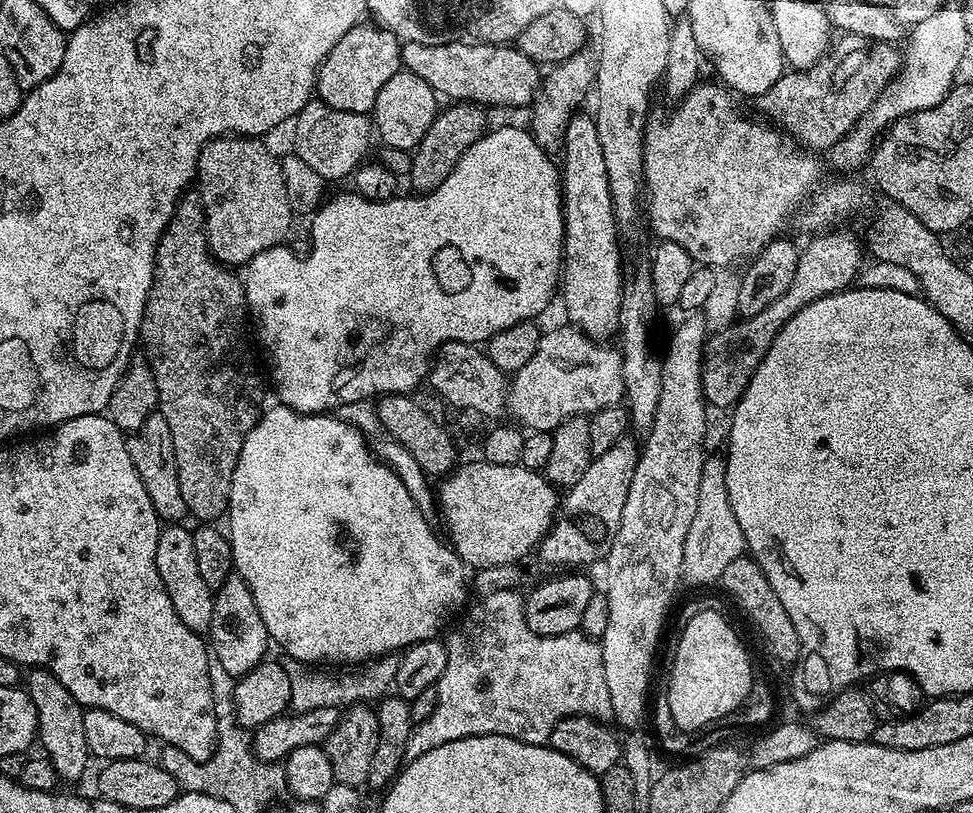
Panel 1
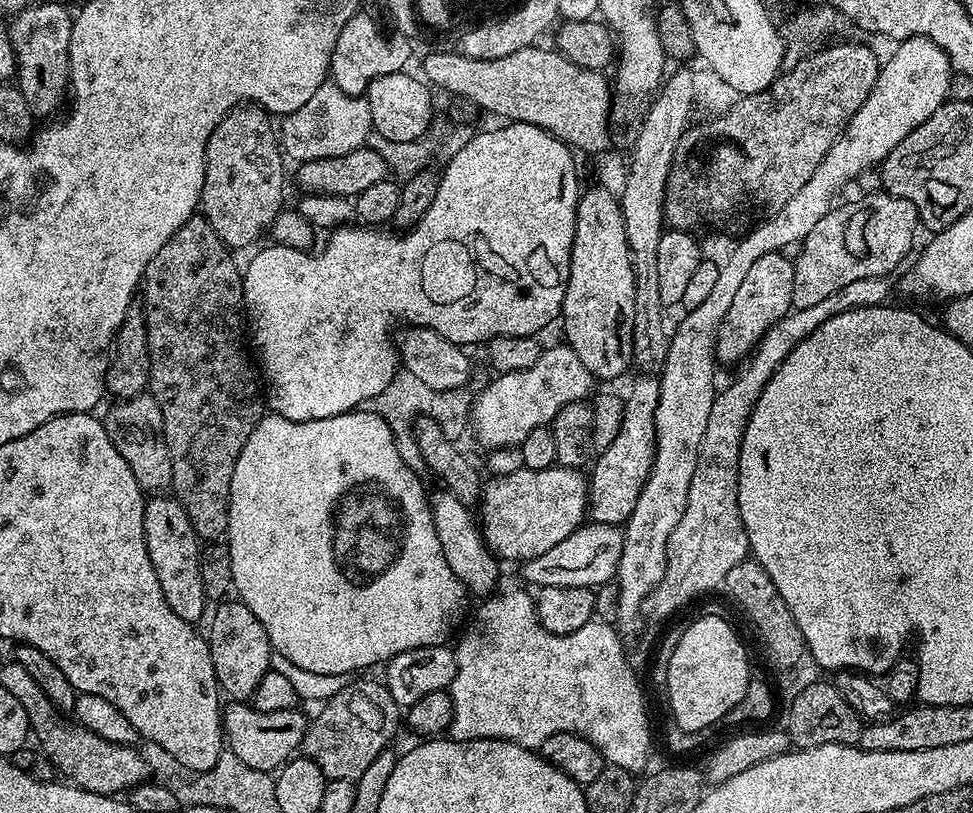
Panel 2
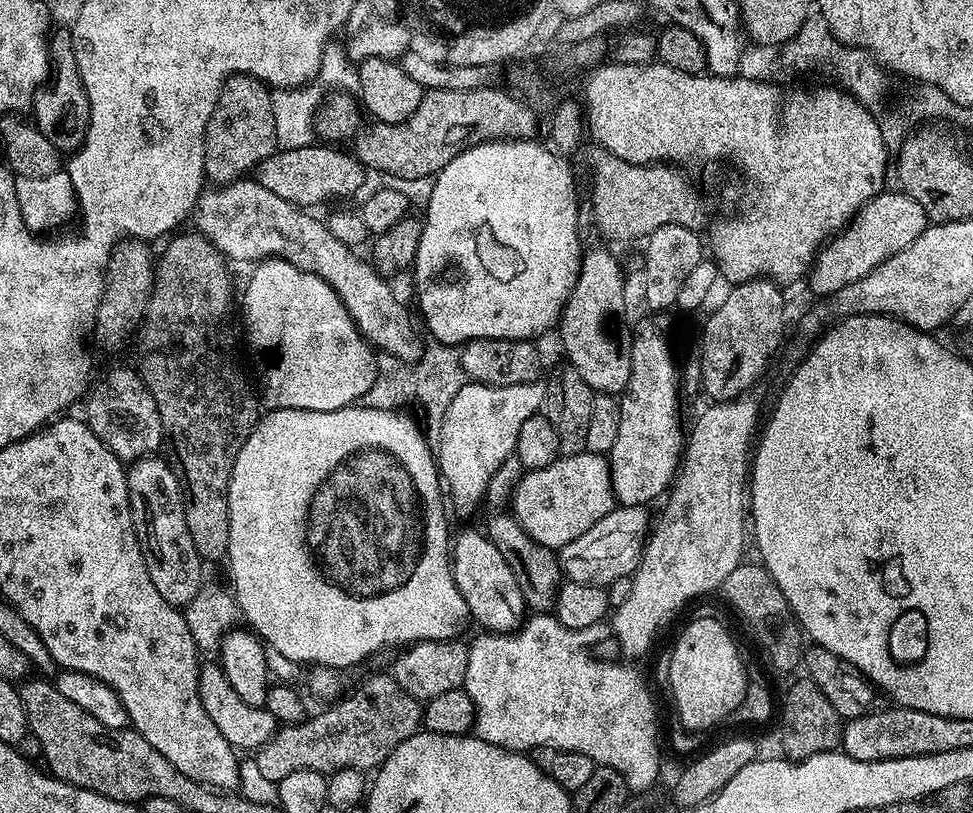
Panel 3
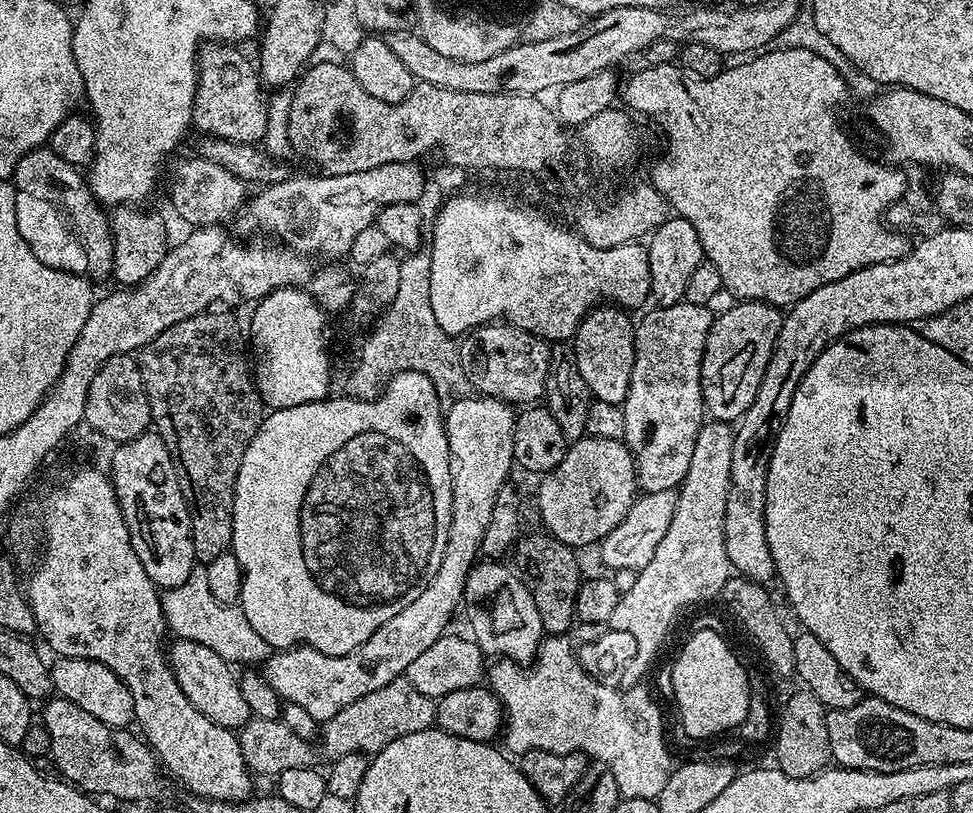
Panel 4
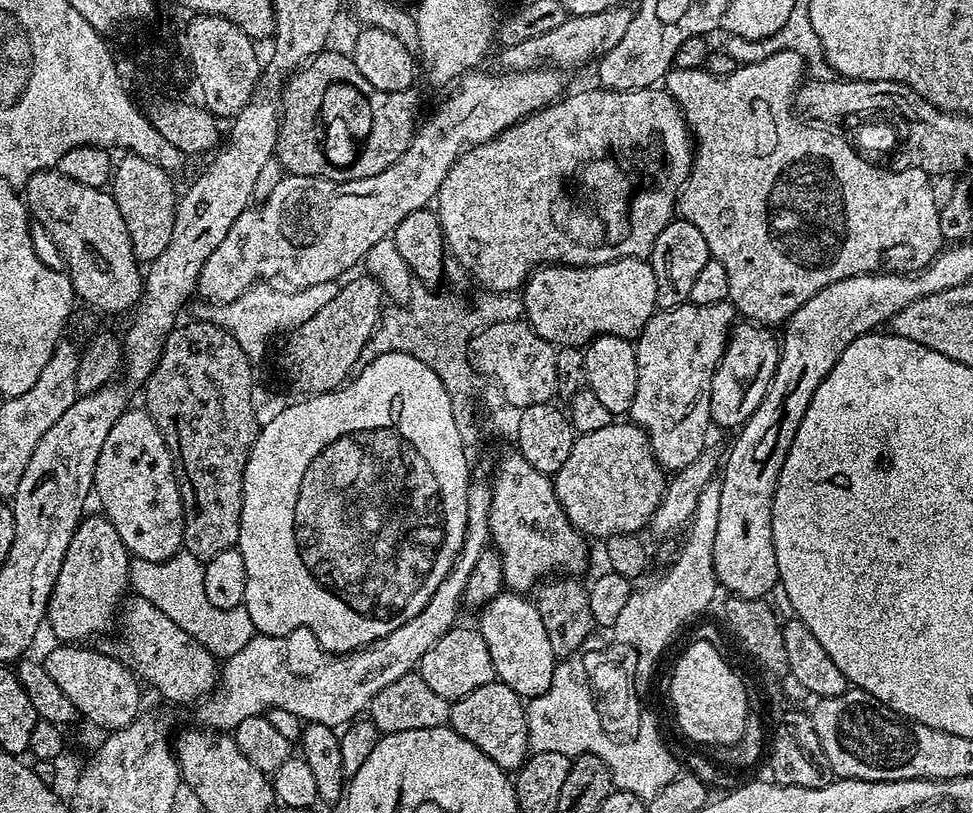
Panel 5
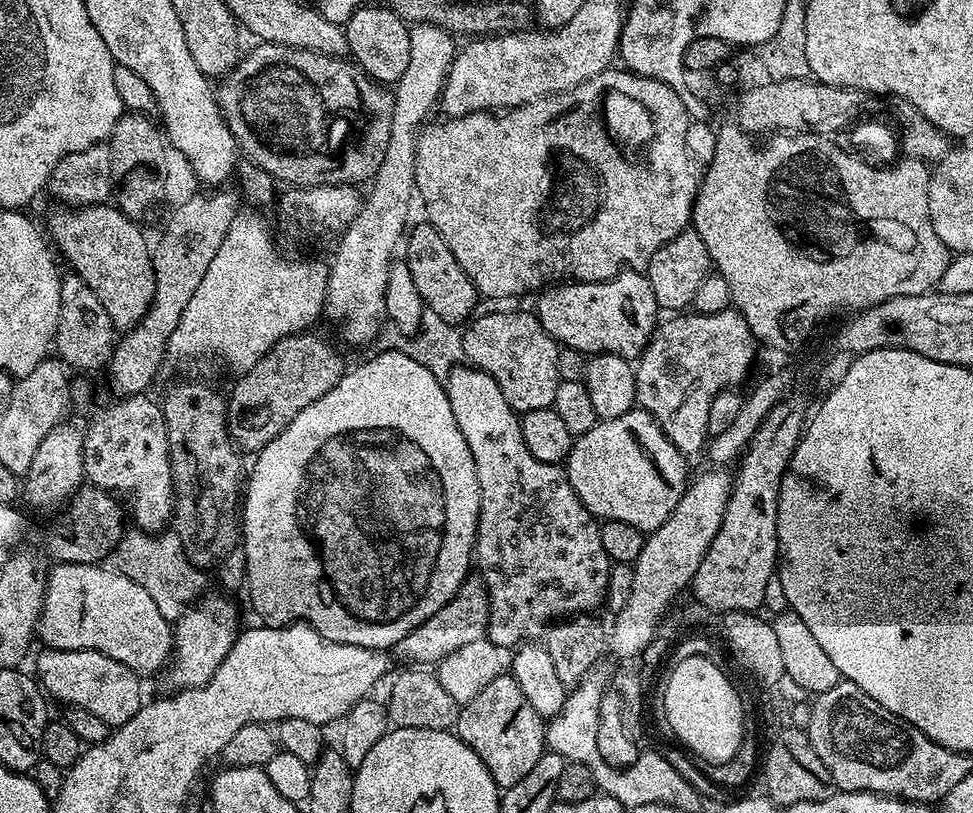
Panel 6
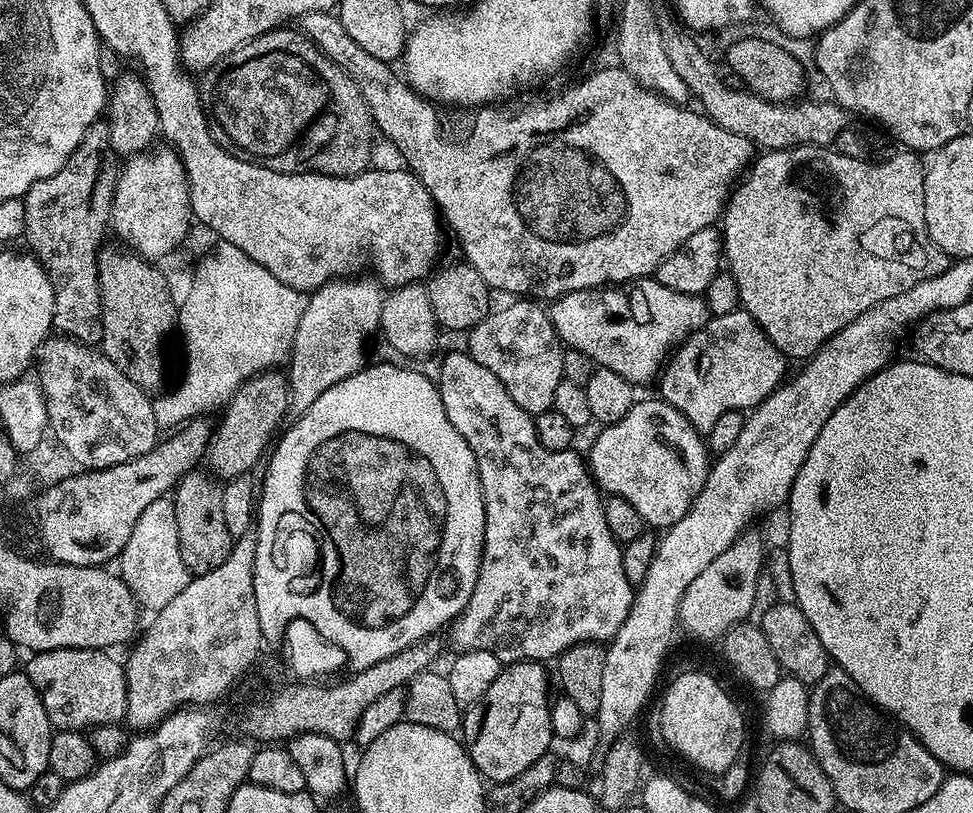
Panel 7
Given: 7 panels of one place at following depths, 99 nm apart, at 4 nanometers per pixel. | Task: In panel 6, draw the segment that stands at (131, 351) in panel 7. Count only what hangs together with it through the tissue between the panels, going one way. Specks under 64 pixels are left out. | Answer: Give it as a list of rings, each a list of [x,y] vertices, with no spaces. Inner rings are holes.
[[[111,203],[91,204],[85,208],[56,206],[48,216],[46,232],[55,251],[59,255],[61,252],[72,267],[69,269],[98,294],[98,302],[102,302],[117,330],[133,328],[144,317],[154,298],[156,279],[152,248],[140,227],[137,221]]]

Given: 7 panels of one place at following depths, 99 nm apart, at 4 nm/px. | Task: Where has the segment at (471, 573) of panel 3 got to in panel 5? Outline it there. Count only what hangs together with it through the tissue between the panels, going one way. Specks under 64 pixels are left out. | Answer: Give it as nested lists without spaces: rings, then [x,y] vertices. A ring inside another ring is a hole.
[[[504,590],[481,608],[479,616],[478,627],[489,647],[497,679],[510,686],[510,690],[522,698],[541,696],[552,682],[558,659],[549,645],[535,603],[521,593]]]

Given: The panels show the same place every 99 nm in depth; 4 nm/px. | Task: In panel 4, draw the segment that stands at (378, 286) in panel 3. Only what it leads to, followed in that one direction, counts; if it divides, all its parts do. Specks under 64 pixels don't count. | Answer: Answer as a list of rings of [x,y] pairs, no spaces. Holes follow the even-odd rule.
[[[189,154],[185,160],[175,160],[173,159],[166,168],[166,176],[169,176],[168,192],[172,195],[173,210],[186,223],[192,224],[188,226],[196,228],[224,226],[240,207],[240,211],[245,207],[245,181],[230,174],[230,170],[195,154]]]

